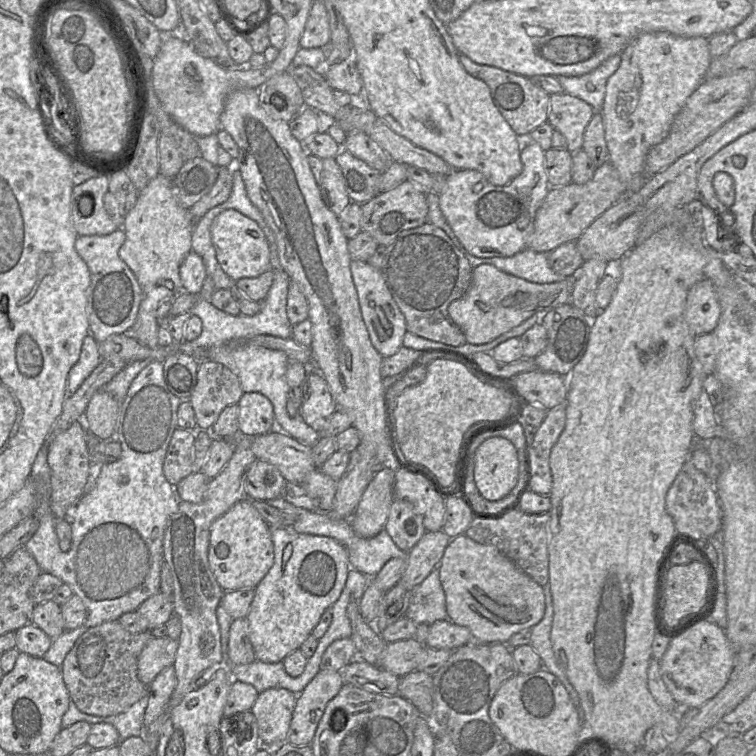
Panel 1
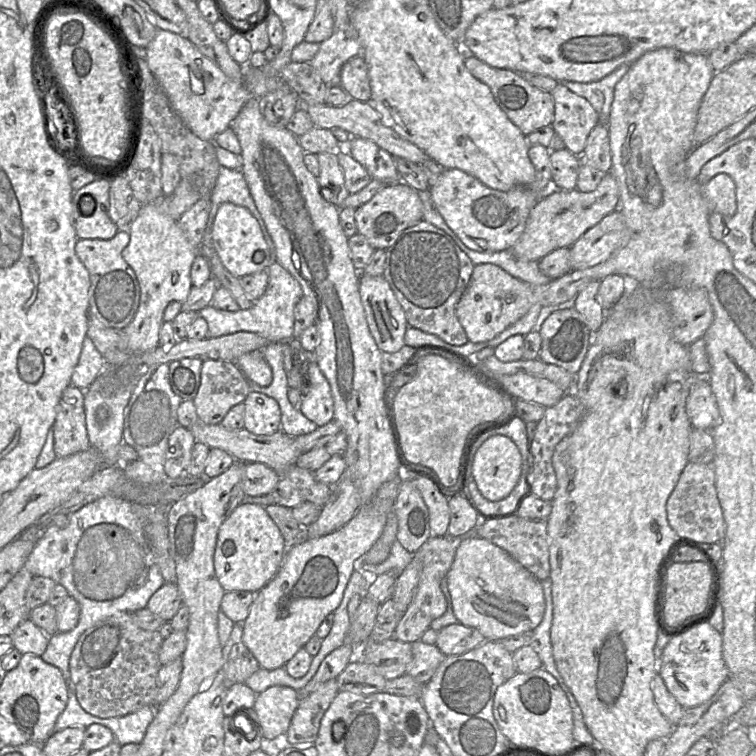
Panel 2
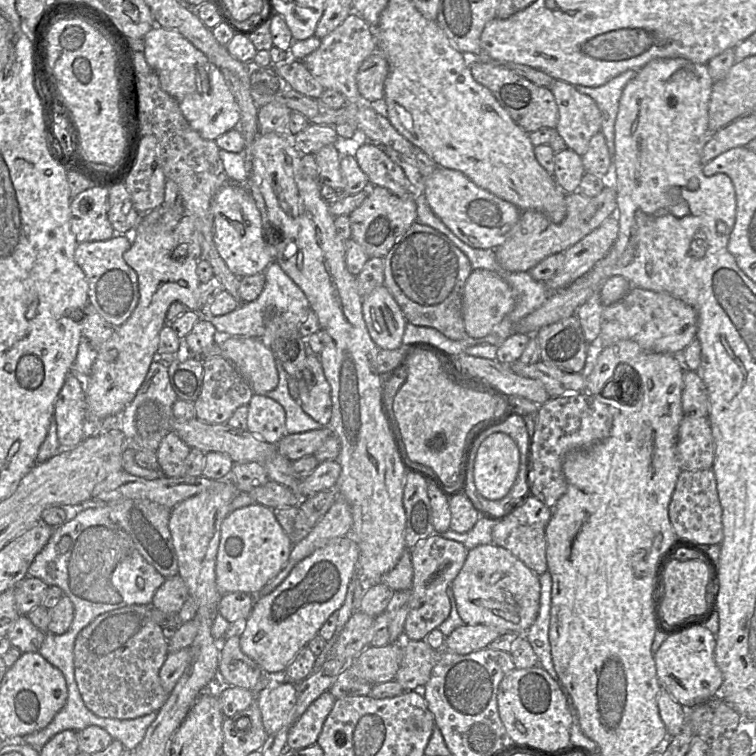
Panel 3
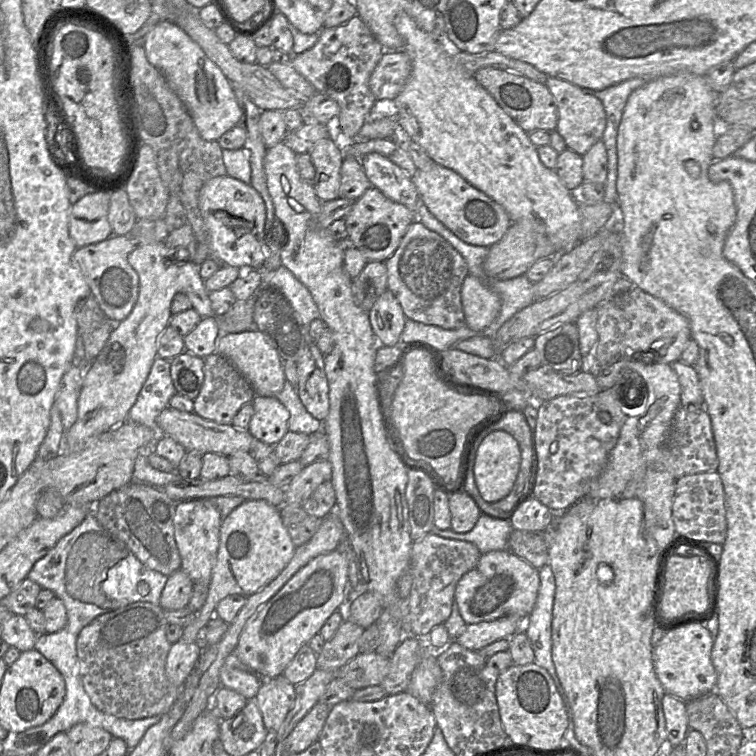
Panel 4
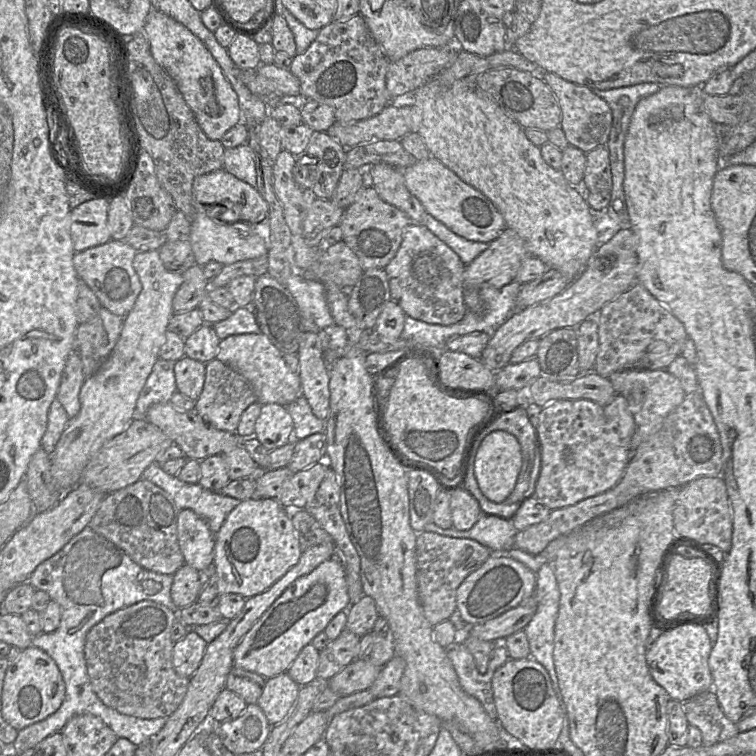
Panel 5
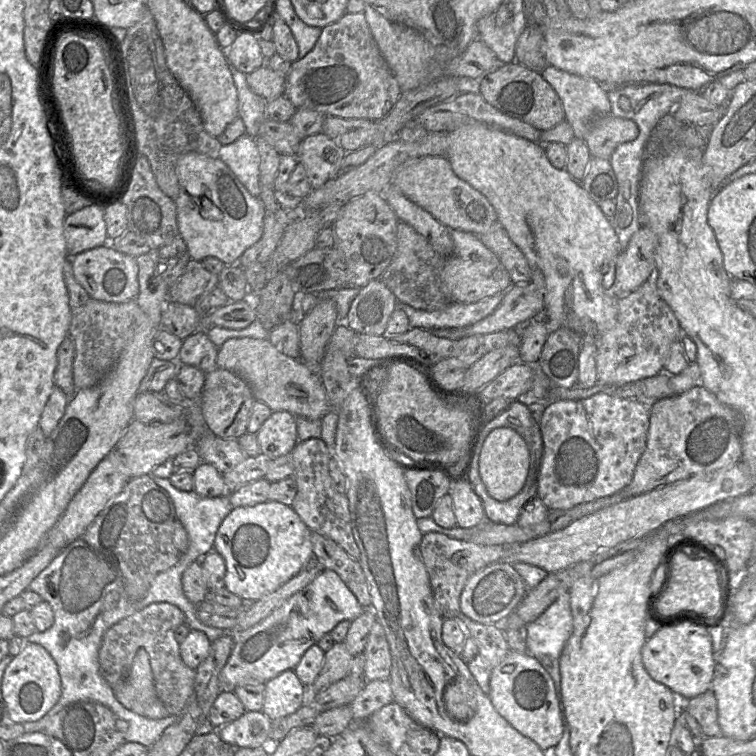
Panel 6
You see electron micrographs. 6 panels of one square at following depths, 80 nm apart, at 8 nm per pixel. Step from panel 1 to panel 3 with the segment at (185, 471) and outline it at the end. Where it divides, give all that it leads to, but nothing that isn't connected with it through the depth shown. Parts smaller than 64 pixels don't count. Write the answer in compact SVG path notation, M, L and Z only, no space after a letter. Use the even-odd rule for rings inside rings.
M173 431L161 441L156 451L159 469L166 477L184 477L185 460L191 448Z

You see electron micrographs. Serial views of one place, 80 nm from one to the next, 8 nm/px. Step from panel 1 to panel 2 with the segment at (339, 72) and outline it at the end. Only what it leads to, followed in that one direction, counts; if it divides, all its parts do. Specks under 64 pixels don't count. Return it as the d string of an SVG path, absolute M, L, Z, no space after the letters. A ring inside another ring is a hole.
M362 55L348 60L340 73L340 86L354 99L369 102L371 88L368 67Z

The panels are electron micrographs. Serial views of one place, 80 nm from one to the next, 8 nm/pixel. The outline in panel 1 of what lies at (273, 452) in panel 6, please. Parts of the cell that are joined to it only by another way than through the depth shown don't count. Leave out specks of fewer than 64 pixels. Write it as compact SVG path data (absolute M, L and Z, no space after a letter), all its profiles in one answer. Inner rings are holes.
M244 393L239 402L239 435L256 437L276 429L271 401L261 393Z

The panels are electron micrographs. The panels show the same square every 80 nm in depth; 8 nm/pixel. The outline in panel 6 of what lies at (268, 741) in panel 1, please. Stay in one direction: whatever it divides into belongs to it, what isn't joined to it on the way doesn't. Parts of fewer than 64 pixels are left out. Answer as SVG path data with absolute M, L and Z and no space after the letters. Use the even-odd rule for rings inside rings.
M286 670L265 683L262 712L271 721L293 714L302 706L303 694L304 685L298 679L294 670Z

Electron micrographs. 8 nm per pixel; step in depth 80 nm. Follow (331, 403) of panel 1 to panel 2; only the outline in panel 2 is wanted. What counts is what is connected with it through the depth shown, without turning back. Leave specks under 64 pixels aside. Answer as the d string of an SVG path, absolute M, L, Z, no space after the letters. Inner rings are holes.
M315 360L308 362L300 392L299 410L310 421L321 427L334 418L330 385Z

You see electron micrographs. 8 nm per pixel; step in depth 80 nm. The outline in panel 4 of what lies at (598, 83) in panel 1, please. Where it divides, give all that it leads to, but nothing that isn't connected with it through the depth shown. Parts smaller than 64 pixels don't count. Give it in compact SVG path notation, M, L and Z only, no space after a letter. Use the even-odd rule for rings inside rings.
M631 78L603 90L583 89L586 94L595 96L602 102L607 118L602 142L607 150L608 174L603 185L605 188L605 201L614 207L614 220L605 224L603 229L606 231L620 232L617 192L617 135L619 125L629 96L647 81L642 78Z

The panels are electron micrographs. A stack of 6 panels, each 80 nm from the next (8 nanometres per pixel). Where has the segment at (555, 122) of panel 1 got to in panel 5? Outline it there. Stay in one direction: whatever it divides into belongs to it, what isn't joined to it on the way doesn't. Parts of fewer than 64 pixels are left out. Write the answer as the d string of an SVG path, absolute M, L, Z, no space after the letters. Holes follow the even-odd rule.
M541 72L542 78L557 97L561 108L560 127L569 145L588 153L599 146L606 146L612 124L609 105L592 89L567 81L551 72Z

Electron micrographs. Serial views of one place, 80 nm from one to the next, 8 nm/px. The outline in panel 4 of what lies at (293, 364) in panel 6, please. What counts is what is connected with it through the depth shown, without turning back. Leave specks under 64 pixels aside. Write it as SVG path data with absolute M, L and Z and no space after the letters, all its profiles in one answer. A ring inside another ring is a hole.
M257 329L241 333L221 334L217 341L216 352L226 357L247 379L255 395L276 397L286 382L281 361L277 351L267 342L267 338Z

